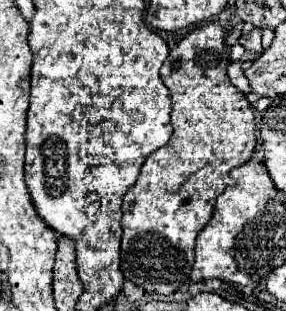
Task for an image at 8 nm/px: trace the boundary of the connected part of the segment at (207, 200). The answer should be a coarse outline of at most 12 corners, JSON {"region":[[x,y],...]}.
{"region":[[225,29],[161,67],[173,135],[121,205],[121,271],[171,295],[255,115]]}

